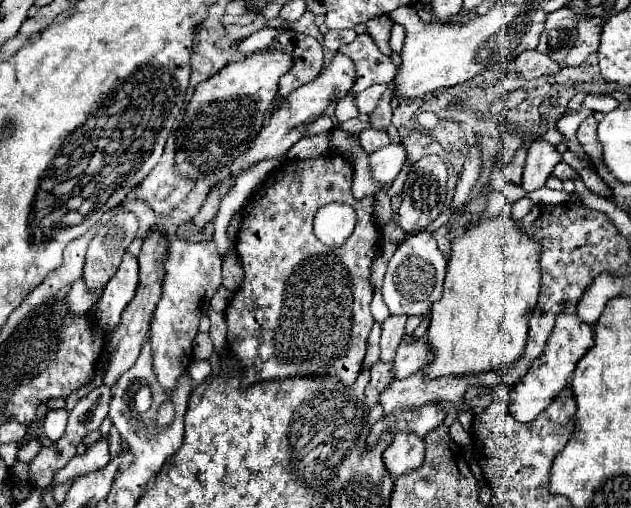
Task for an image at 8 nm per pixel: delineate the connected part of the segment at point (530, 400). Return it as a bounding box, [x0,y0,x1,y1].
[511,314,593,422]

